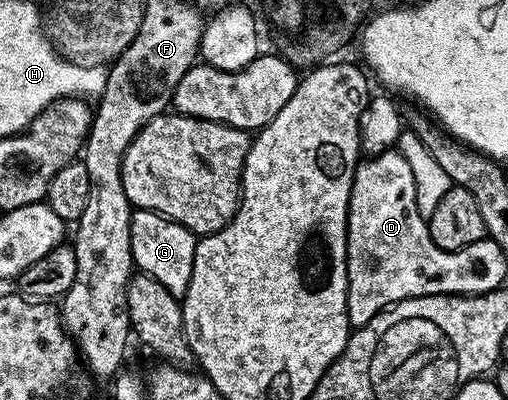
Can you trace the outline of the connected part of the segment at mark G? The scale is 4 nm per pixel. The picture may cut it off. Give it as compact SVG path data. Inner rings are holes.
M146 208L131 211L130 249L134 267L138 272L147 272L152 278L156 278L156 282L160 282L160 286L165 286L173 296L181 298L188 290L197 245L195 233L175 220L161 216L159 212L150 212Z

